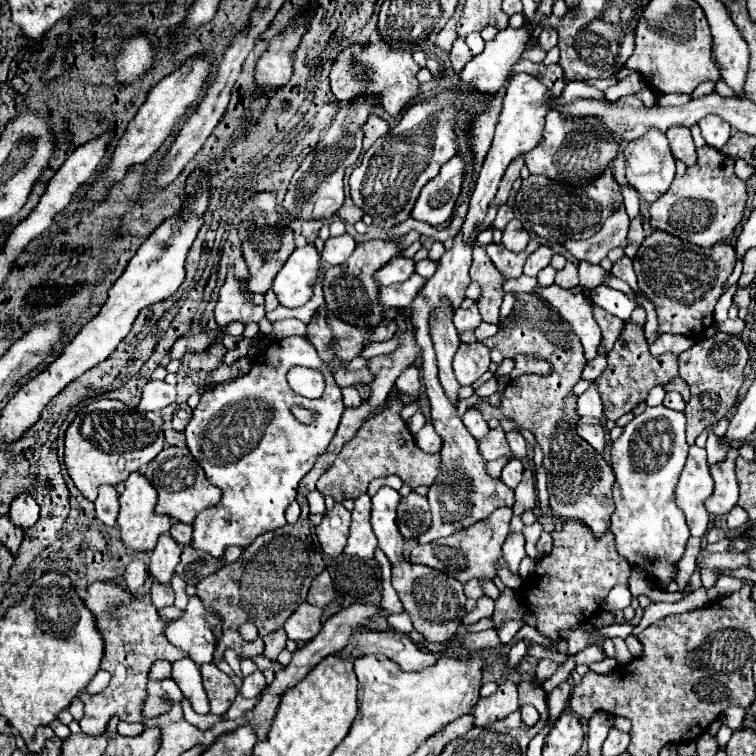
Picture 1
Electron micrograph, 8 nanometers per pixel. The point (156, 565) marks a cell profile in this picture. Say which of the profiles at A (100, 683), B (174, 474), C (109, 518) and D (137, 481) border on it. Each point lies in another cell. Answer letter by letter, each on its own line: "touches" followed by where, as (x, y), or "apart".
A: apart
B: apart
C: apart
D: touches (157, 541)

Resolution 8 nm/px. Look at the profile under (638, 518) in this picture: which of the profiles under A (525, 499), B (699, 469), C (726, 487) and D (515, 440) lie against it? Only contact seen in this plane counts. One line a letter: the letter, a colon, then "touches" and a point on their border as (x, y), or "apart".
A: apart
B: touches (676, 501)
C: apart
D: apart

